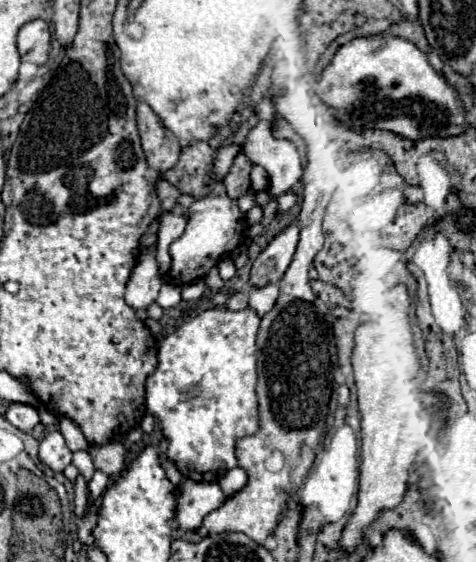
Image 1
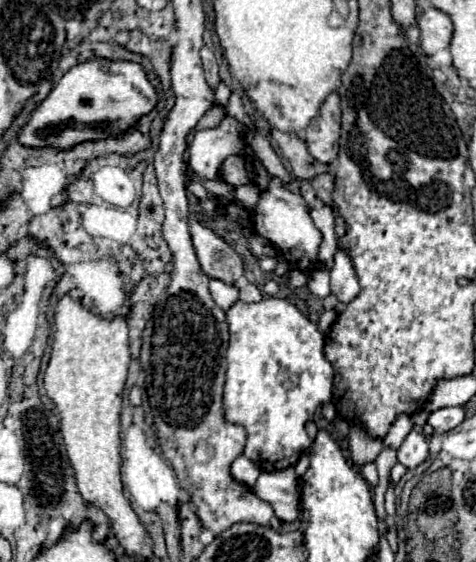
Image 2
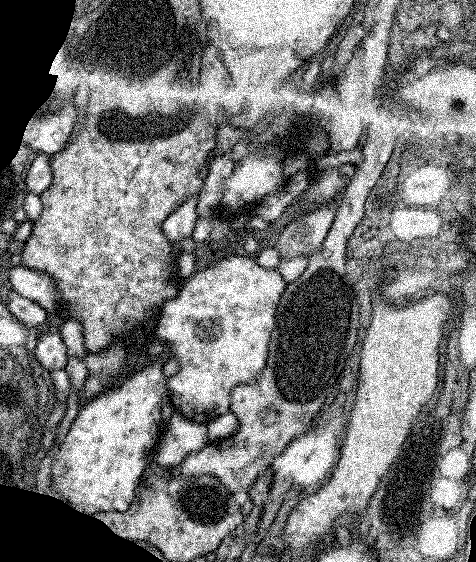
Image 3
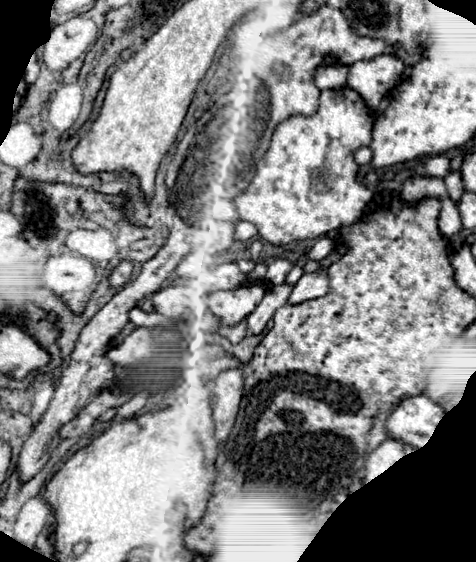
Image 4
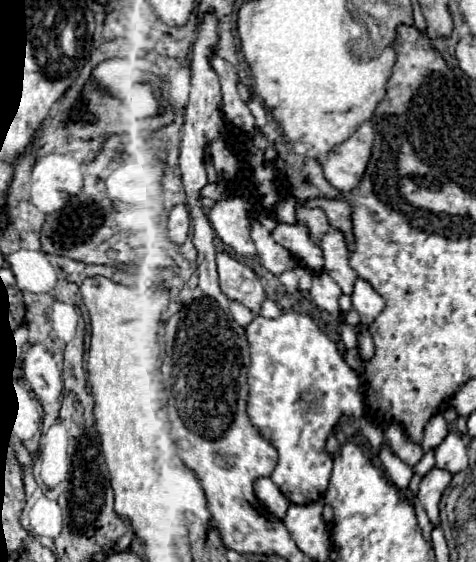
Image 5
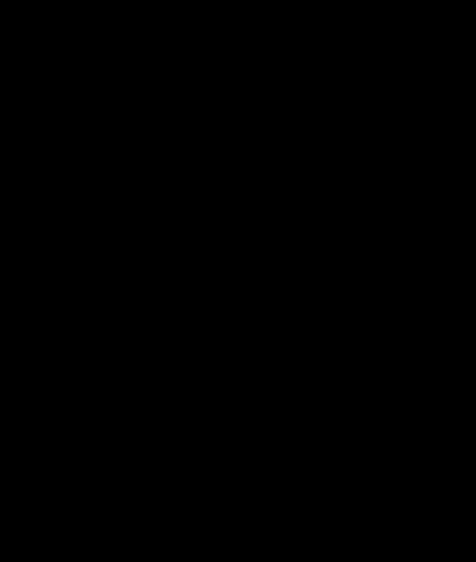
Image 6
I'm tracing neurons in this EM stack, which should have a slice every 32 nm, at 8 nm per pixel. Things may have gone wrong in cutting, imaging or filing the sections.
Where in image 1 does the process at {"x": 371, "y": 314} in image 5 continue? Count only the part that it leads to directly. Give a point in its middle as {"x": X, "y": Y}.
{"x": 143, "y": 288}

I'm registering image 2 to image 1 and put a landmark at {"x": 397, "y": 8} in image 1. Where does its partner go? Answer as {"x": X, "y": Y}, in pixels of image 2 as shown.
{"x": 85, "y": 32}

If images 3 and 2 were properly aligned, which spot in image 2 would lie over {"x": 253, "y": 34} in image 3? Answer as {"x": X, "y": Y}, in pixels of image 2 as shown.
{"x": 298, "y": 74}

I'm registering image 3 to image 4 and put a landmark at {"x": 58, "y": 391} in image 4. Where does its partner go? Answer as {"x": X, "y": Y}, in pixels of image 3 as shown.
{"x": 383, "y": 63}

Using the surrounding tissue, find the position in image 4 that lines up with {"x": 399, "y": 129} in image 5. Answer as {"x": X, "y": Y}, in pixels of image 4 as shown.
{"x": 247, "y": 450}

